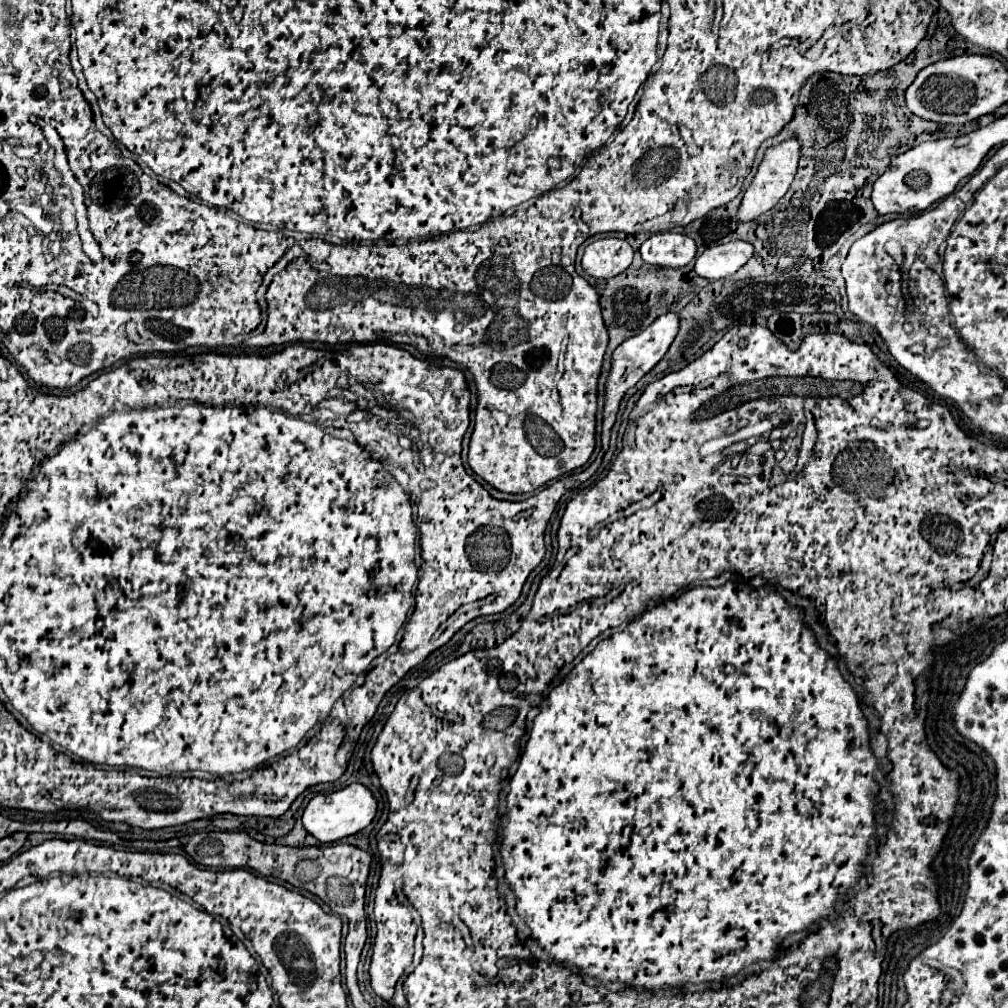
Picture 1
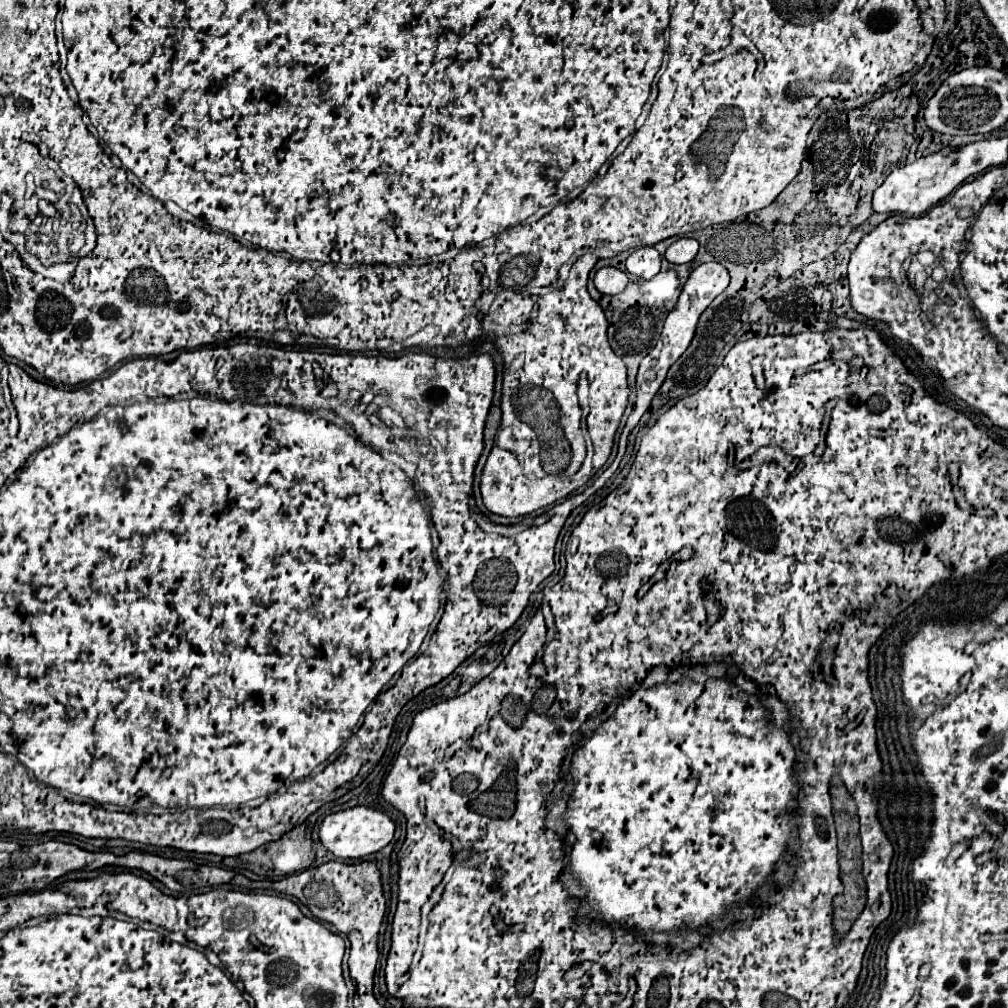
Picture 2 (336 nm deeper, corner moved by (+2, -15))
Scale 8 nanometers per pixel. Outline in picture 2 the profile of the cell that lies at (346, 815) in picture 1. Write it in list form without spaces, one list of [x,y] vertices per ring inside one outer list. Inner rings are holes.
[[[354,806],[342,812],[334,812],[322,820],[318,830],[318,838],[324,844],[324,848],[338,858],[362,858],[374,854],[382,850],[392,840],[392,836],[394,836],[394,822],[384,812],[366,806]]]

